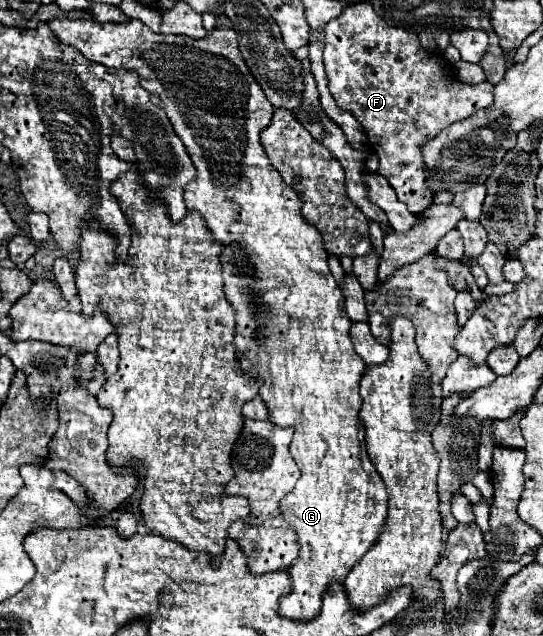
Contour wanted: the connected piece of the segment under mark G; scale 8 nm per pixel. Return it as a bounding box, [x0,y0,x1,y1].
[47,18,387,620]

